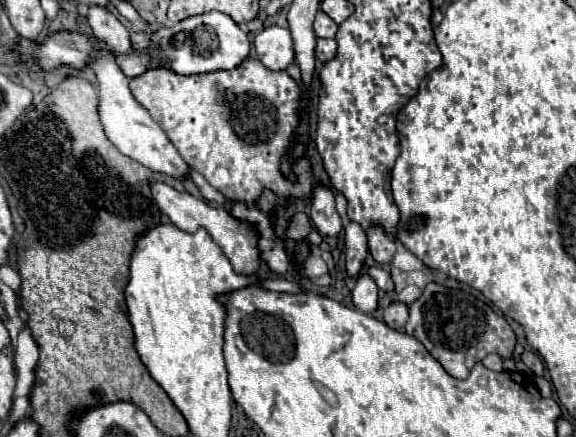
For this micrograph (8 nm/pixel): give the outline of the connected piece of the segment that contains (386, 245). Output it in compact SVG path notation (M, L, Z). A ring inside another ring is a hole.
M371 225L365 229L365 233L369 239L369 253L373 255L373 259L377 263L389 263L397 249L391 235L385 233L385 229L381 225Z

